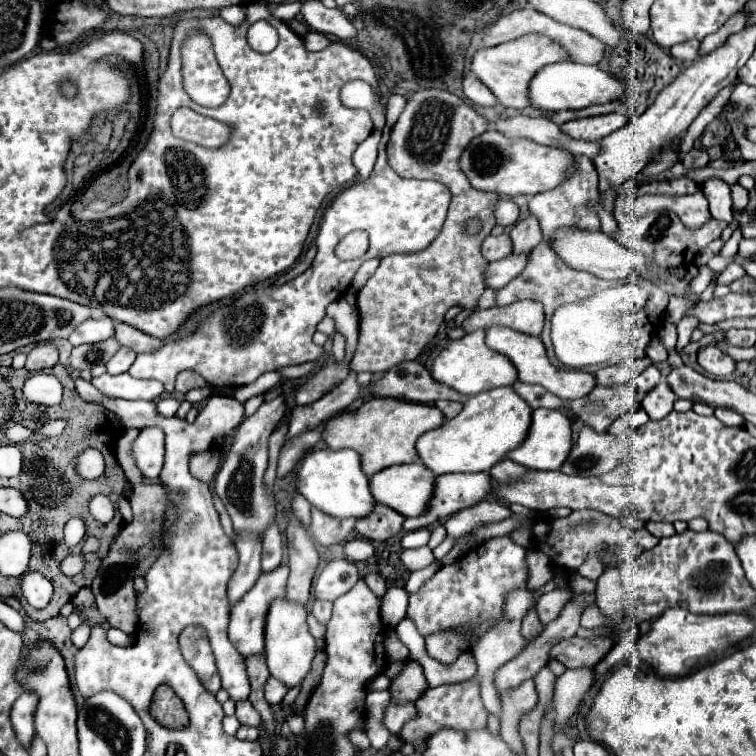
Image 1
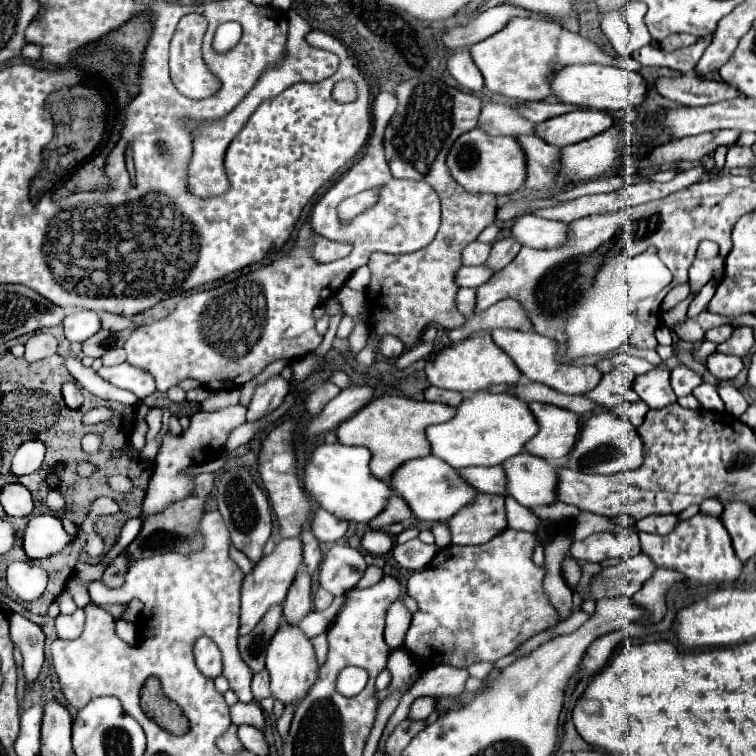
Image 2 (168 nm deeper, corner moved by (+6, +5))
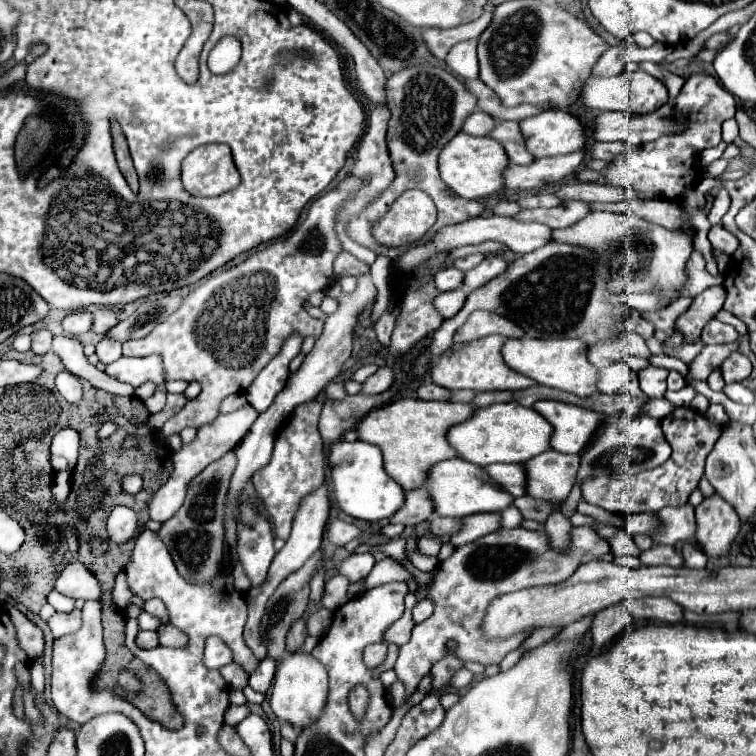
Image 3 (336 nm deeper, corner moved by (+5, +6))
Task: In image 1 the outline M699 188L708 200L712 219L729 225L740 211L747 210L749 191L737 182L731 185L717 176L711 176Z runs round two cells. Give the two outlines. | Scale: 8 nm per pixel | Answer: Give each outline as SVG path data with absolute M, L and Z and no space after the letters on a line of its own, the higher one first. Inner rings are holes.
M711 176L699 188L702 189L708 200L712 219L717 219L717 221L722 221L728 225L731 224L735 217L732 215L731 209L733 206L731 184L727 184L725 180L721 180L717 176Z
M737 182L731 185L731 200L733 200L732 215L736 216L740 211L747 210L749 203L749 191L745 187L740 186Z

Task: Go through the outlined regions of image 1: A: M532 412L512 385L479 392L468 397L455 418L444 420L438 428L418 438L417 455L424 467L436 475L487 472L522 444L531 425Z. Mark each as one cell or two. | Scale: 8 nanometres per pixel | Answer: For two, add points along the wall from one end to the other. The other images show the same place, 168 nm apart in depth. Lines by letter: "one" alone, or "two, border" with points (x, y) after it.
A: one

